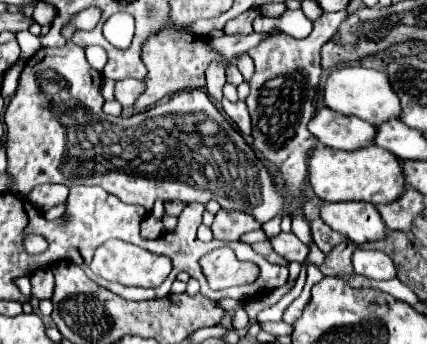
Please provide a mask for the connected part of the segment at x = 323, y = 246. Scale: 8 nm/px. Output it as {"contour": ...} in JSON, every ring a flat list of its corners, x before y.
{"contour":[[313,220,313,222,309,222,309,226,311,226,311,232,313,232,313,236,315,236,315,244,317,244,317,248,323,250,323,252,329,252,335,244,347,242,345,236,333,232,323,220]]}

